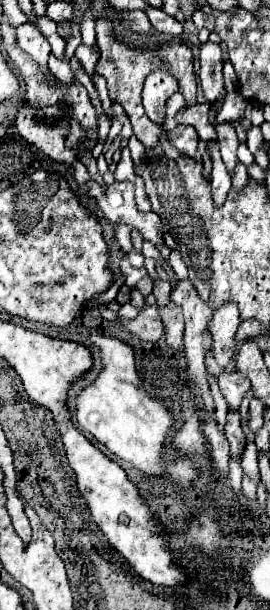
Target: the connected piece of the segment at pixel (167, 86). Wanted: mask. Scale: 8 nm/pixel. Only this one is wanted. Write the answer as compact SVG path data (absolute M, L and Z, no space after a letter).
M155 70L153 74L149 74L145 88L143 88L143 106L145 106L145 112L151 122L157 122L159 126L163 126L167 100L177 90L179 90L179 86L177 86L177 80L173 78L173 74L169 74L165 70Z

